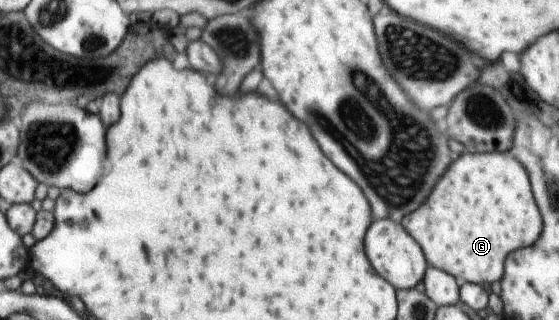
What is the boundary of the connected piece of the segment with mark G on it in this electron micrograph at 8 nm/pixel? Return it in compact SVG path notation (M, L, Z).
M508 151L465 152L453 158L425 204L403 216L400 223L425 246L429 266L453 275L458 283L475 283L488 289L504 276L508 254L531 246L539 238L542 218L531 196L531 177L514 155Z

